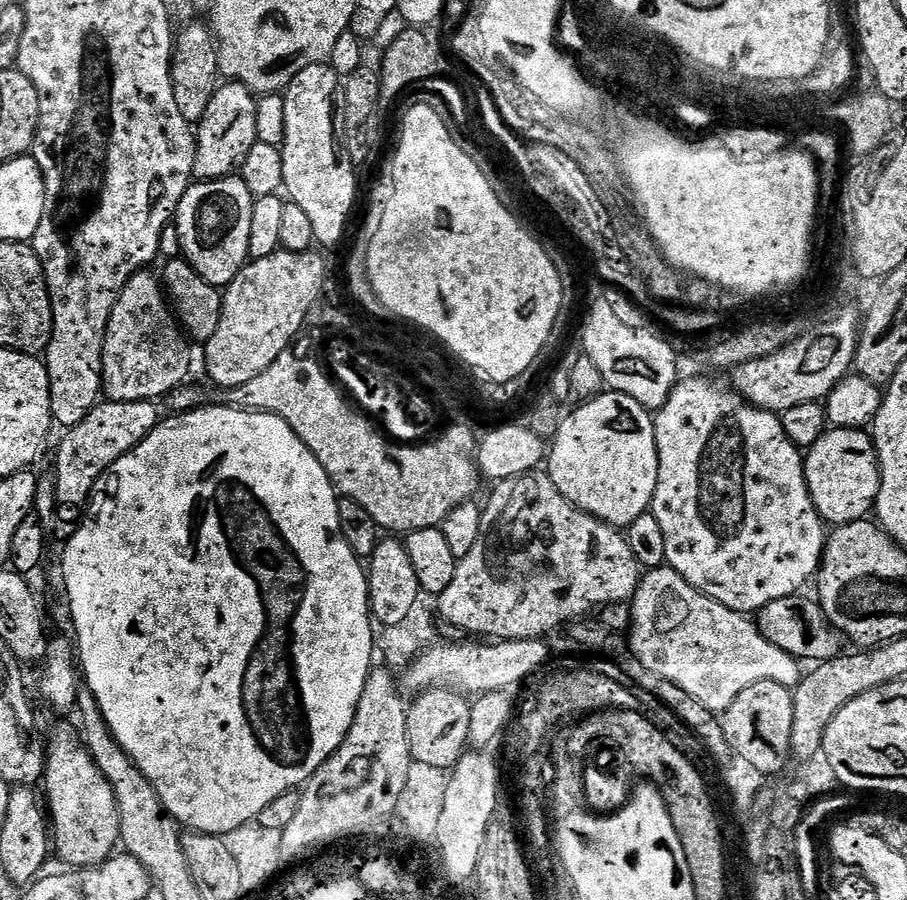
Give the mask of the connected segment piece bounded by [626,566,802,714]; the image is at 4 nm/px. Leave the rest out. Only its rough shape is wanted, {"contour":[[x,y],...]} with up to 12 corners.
{"contour":[[670,567],[630,601],[631,655],[722,714],[801,661]]}

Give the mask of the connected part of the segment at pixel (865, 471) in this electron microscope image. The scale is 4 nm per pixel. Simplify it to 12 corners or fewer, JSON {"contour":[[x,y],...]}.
{"contour":[[839,426],[807,449],[804,488],[825,525],[873,511],[872,441]]}

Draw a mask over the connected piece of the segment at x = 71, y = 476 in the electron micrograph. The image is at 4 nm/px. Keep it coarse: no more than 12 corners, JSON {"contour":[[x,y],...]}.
{"contour":[[108,400],[63,433],[57,505],[103,472],[156,429],[151,400]]}

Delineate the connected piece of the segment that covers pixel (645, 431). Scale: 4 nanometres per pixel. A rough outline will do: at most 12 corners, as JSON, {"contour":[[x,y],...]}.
{"contour":[[615,390],[555,429],[547,479],[627,529],[658,486],[653,417]]}

